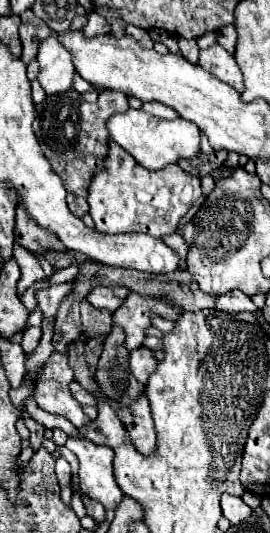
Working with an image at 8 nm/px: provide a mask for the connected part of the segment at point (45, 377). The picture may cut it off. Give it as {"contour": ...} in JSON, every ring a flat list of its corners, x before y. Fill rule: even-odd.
{"contour":[[54,351,38,375,34,401,48,413,64,415,74,427,84,427,90,419,84,415,82,405,76,403,68,389,74,379,74,371,68,365,68,351]]}

